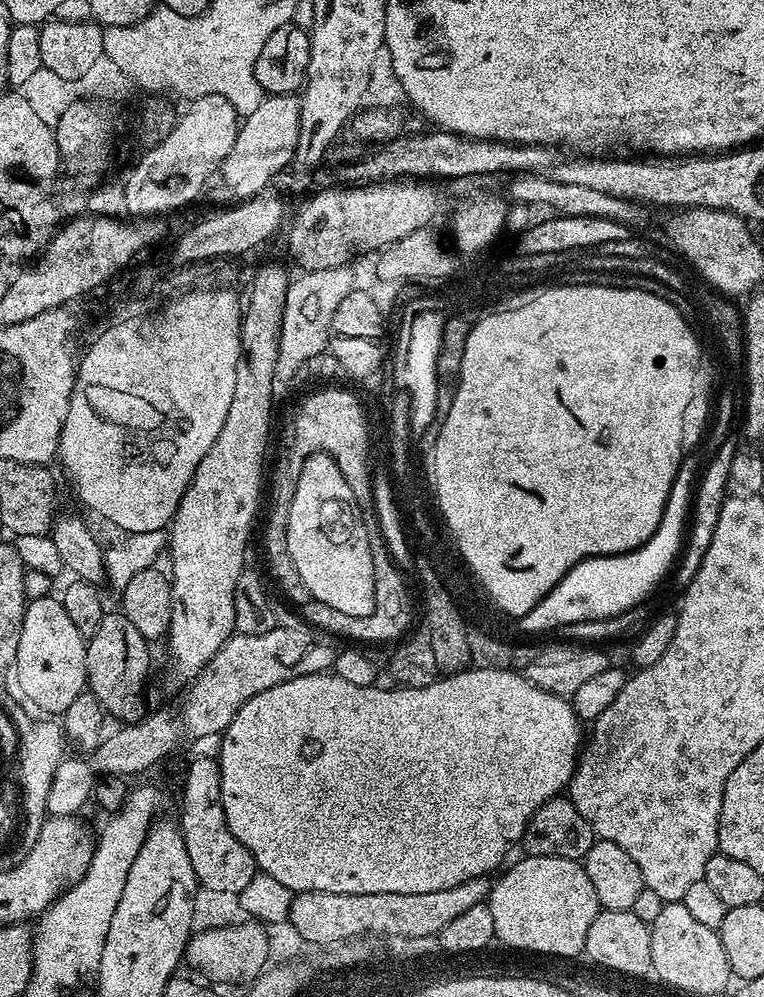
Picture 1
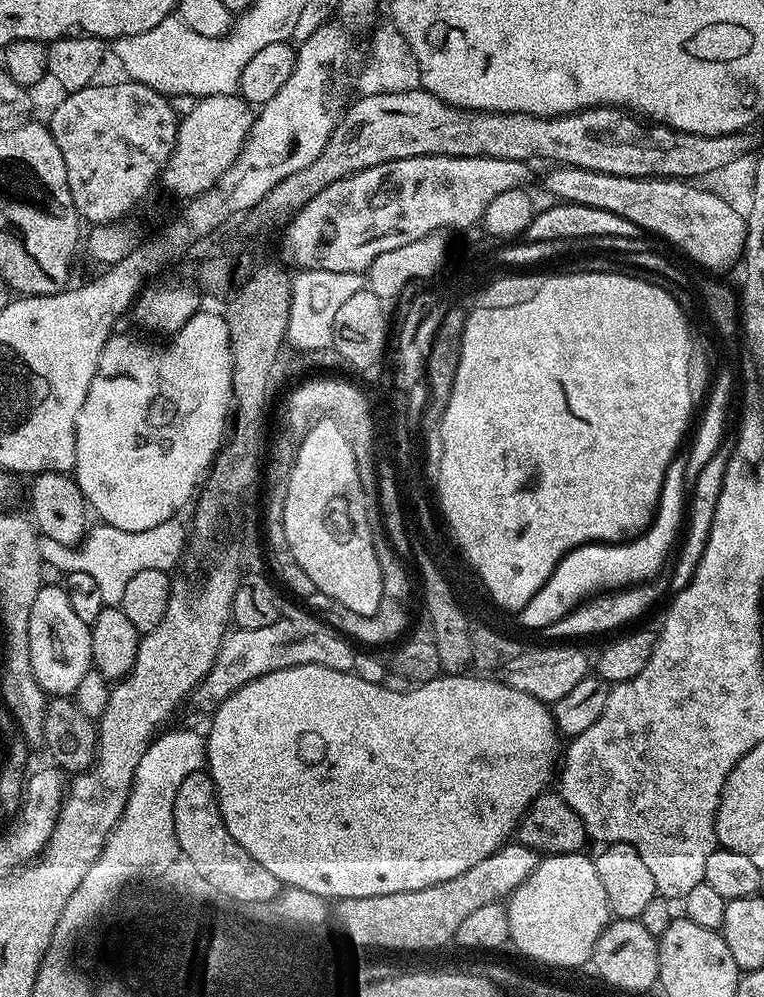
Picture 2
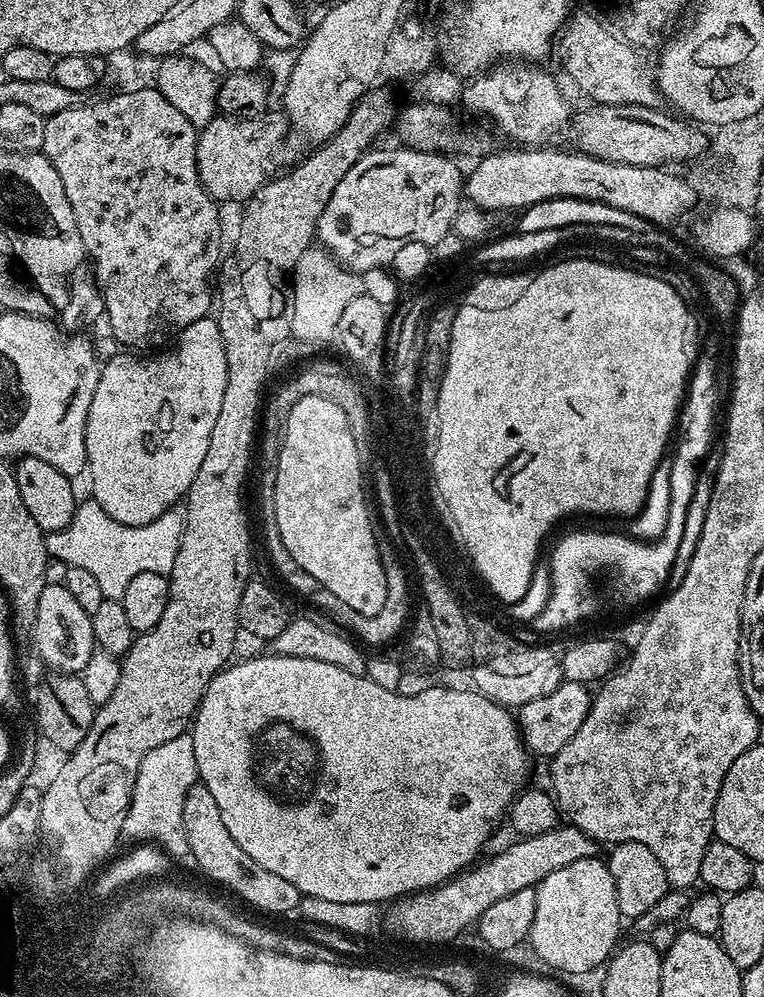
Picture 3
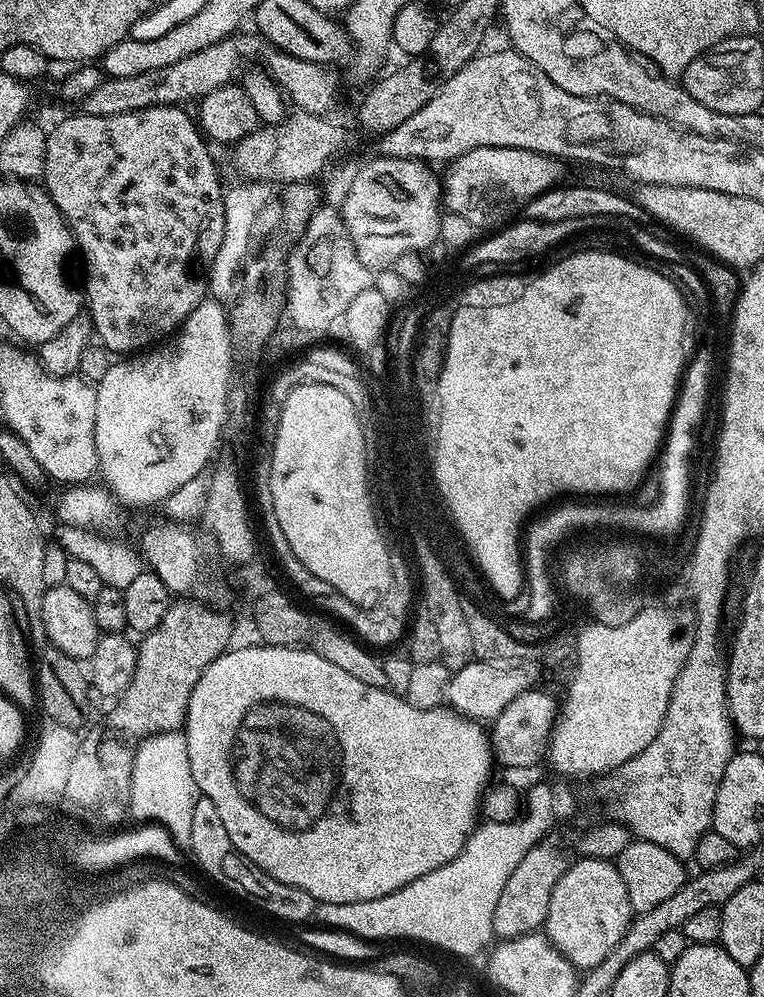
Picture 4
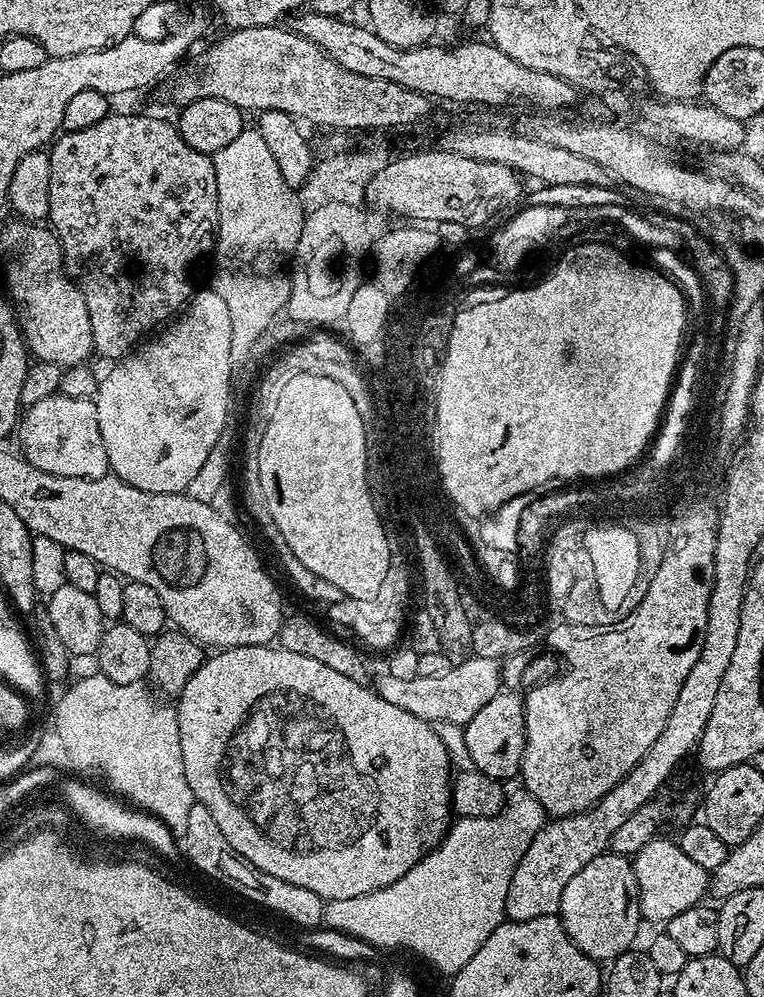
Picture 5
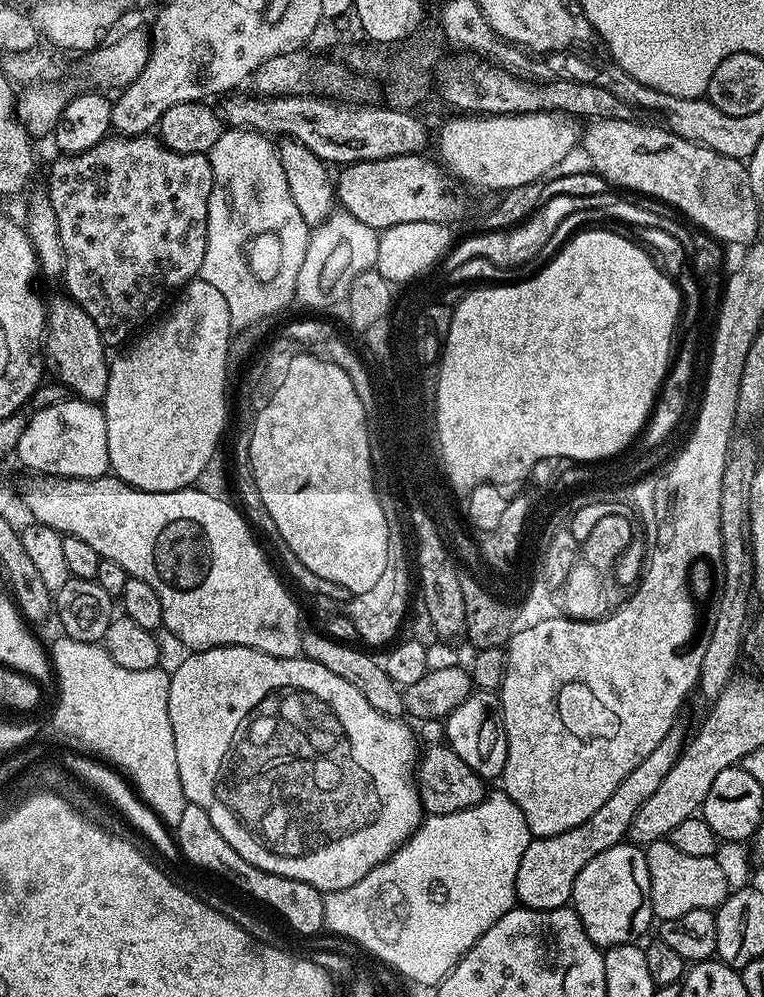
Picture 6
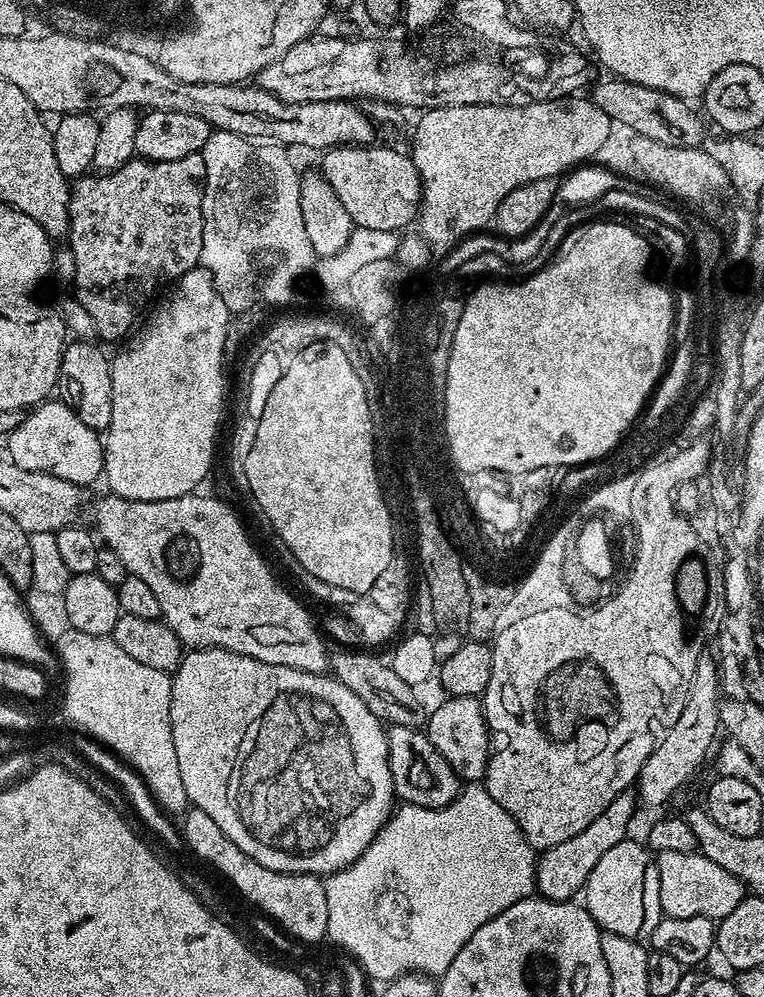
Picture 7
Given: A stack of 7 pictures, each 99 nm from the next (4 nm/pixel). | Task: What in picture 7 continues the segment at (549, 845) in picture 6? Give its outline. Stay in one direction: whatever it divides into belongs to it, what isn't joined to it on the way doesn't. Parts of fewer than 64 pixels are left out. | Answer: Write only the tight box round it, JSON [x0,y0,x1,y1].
[536,791,638,900]

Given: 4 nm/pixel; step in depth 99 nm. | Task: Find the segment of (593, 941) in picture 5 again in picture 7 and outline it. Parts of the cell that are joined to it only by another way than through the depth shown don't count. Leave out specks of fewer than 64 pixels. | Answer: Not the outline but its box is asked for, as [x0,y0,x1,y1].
[582,838,662,942]

